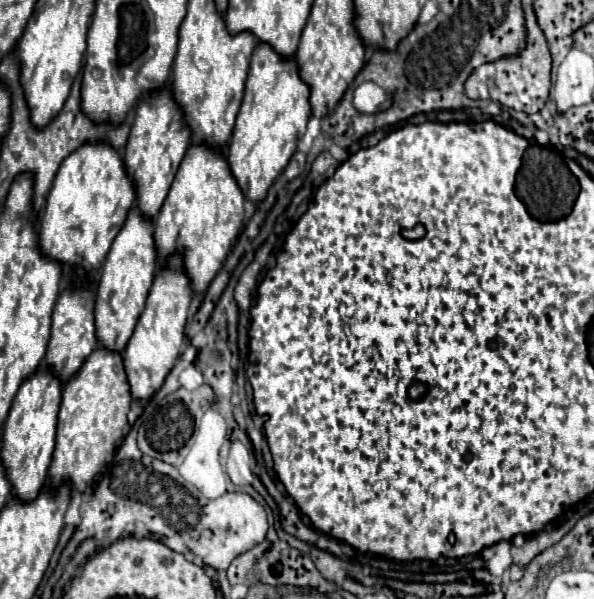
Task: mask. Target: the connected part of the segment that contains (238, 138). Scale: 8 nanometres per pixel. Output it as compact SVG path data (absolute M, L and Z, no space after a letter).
M259 42L251 58L245 96L237 114L227 154L231 174L247 200L251 200L253 204L265 200L269 186L295 154L297 144L305 134L309 116L309 88L299 78L295 60L281 58L267 44Z

